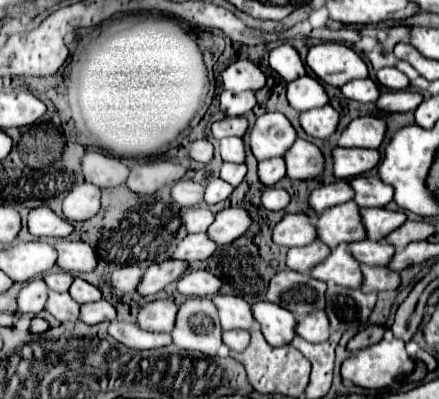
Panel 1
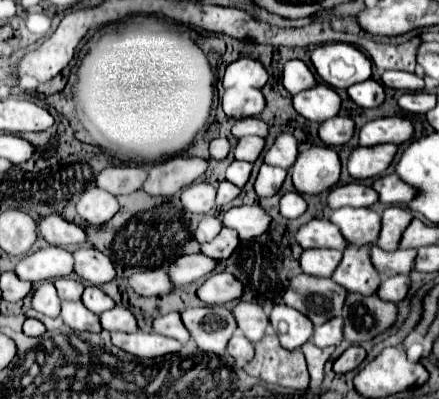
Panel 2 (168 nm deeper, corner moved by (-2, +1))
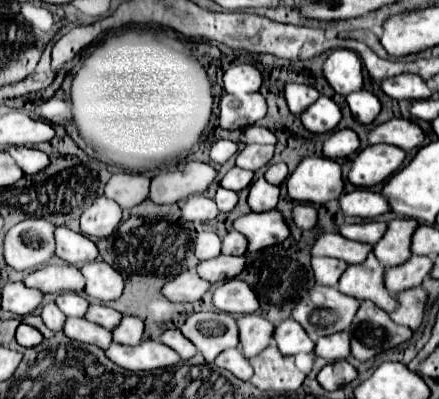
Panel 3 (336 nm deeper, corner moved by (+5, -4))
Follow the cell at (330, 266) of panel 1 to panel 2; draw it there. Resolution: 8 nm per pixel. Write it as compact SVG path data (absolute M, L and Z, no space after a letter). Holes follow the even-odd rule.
M346 247L332 279L346 291L372 295L380 285L380 275L370 263L370 247Z

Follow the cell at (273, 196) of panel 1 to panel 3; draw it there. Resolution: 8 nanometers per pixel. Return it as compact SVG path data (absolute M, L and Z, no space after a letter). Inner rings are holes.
M311 204L295 206L293 208L293 220L295 220L295 226L311 230L317 226L317 210Z

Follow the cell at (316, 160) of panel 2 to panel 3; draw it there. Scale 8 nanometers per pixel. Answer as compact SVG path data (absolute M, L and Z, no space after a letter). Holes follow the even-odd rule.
M305 158L287 178L287 190L293 200L325 204L343 194L341 166L329 158Z

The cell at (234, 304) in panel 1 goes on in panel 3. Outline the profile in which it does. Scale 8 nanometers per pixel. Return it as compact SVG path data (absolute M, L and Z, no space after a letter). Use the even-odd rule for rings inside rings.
M243 314L239 320L239 340L243 346L243 354L247 358L257 356L257 352L263 352L271 338L273 338L273 328L275 324L257 316L257 314Z

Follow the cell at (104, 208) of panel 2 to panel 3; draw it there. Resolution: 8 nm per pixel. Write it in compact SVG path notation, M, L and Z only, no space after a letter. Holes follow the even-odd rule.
M105 196L97 198L81 216L81 232L87 236L105 238L121 222L121 206Z

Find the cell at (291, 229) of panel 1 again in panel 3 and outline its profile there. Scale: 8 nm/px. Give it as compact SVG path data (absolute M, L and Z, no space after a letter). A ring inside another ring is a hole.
M323 234L317 238L311 254L313 256L331 256L345 260L347 264L361 264L365 256L373 252L373 244L361 244L343 238L341 234Z

